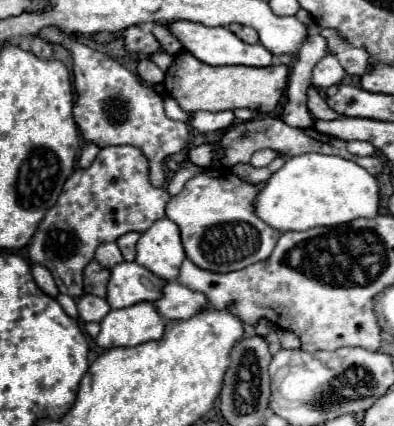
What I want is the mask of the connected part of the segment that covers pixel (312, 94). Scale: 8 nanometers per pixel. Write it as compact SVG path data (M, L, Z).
M314 86L308 88L308 110L316 120L336 120L342 118L340 114L336 114L334 110L328 110L326 100L318 94L318 90Z

